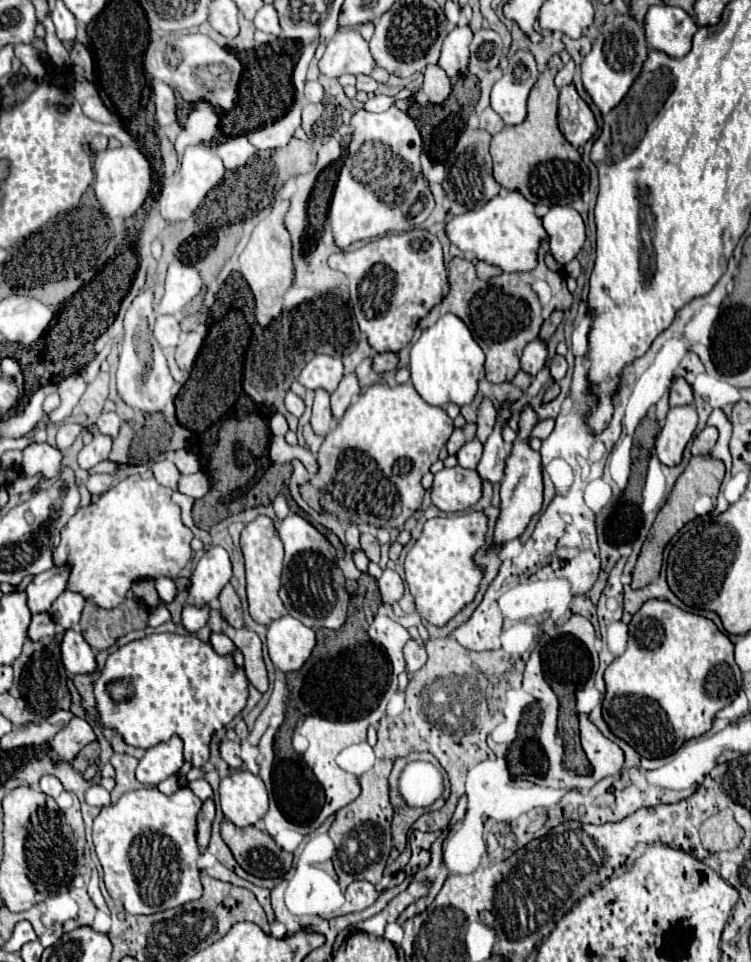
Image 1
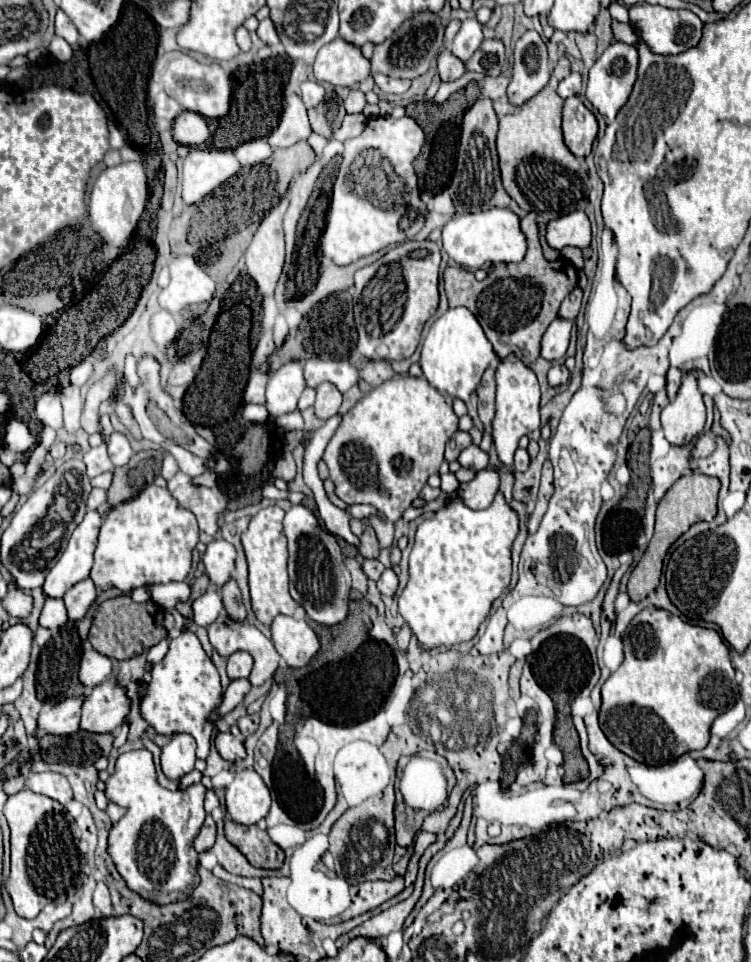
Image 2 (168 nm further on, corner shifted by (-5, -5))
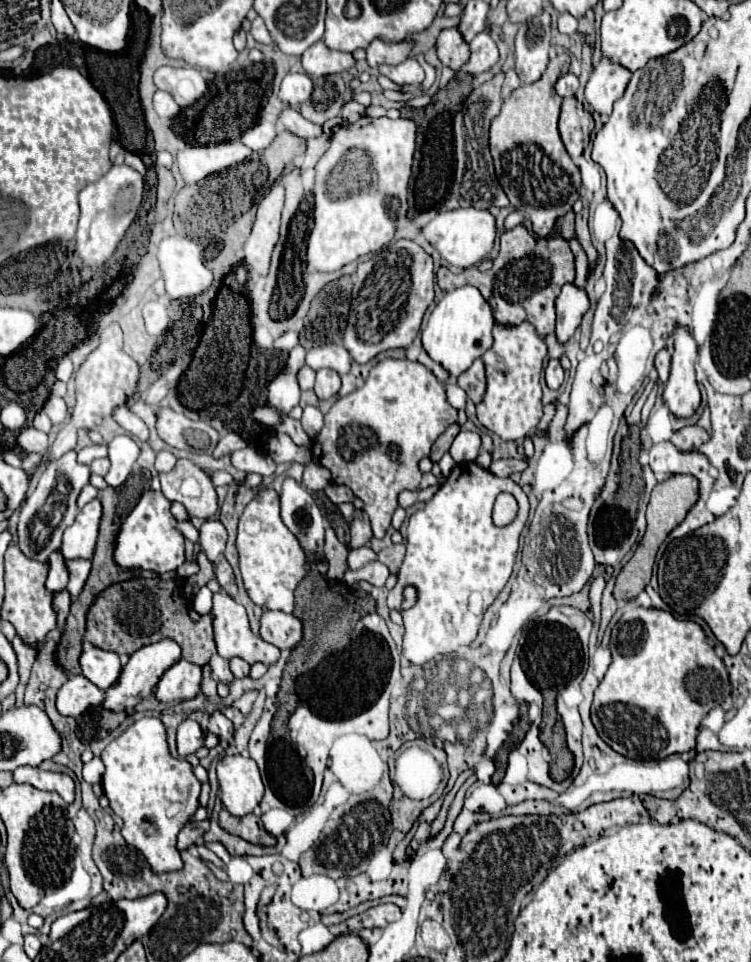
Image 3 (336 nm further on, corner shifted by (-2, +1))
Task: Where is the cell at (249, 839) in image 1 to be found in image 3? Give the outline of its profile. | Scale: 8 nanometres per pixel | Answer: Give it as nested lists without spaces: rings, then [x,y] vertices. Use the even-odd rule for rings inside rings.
[[[226,808],[220,812],[220,826],[234,834],[240,836],[252,844],[262,844],[262,846],[274,846],[276,838],[266,832],[260,816],[256,814],[246,814],[246,816],[232,816]]]

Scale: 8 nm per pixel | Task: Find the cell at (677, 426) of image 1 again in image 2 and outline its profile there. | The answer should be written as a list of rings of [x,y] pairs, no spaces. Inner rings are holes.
[[[693,374],[683,376],[683,384],[675,400],[671,400],[661,412],[661,424],[671,446],[687,446],[703,432],[705,404]]]

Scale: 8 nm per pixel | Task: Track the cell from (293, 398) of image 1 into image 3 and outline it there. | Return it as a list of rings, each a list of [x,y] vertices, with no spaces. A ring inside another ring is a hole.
[[[302,366],[300,368],[300,372],[298,372],[298,384],[300,384],[300,388],[302,390],[310,390],[312,386],[314,386],[314,370],[310,370],[310,366]]]

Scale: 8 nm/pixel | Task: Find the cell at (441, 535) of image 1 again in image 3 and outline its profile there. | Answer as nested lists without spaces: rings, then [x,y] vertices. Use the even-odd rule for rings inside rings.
[[[468,462],[468,464],[456,464],[450,476],[446,478],[446,482],[440,486],[440,490],[428,502],[424,502],[422,510],[416,510],[410,516],[408,536],[406,536],[408,542],[406,558],[398,570],[398,582],[388,594],[388,608],[400,610],[404,586],[414,584],[418,588],[418,602],[412,608],[402,610],[402,618],[404,618],[402,654],[408,662],[420,666],[432,660],[434,656],[452,654],[462,646],[470,646],[470,642],[478,634],[484,612],[502,592],[502,588],[506,586],[512,574],[518,540],[526,524],[528,510],[530,510],[528,496],[512,478],[498,478],[490,470],[480,468],[476,462]],[[500,492],[510,492],[518,500],[518,516],[510,526],[504,528],[498,528],[492,522],[492,506]]]

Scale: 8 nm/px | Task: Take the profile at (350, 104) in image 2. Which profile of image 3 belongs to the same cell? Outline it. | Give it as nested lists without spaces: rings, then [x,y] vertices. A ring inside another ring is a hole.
[[[350,102],[350,104],[346,104],[344,108],[342,108],[342,118],[346,120],[346,122],[356,122],[358,118],[362,118],[366,114],[366,108],[362,106],[362,104],[358,104],[358,102]]]

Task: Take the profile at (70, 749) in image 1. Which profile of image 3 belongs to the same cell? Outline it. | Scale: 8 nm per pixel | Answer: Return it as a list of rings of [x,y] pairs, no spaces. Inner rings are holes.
[[[164,638],[162,642],[156,642],[156,644],[150,644],[150,646],[144,646],[144,648],[136,650],[136,652],[128,658],[128,662],[126,662],[122,674],[120,674],[118,684],[114,684],[114,686],[106,692],[106,700],[104,700],[102,706],[104,706],[106,710],[112,710],[112,712],[120,712],[120,710],[132,712],[134,706],[136,706],[140,700],[148,698],[148,696],[154,692],[154,686],[158,684],[158,678],[162,678],[162,674],[164,674],[174,662],[178,662],[180,658],[182,658],[182,648],[180,648],[178,642],[174,642],[174,640],[170,640],[170,638]]]

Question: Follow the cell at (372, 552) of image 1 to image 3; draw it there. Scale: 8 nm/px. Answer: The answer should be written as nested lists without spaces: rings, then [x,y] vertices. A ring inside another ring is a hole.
[[[354,510],[352,522],[350,522],[350,548],[360,548],[366,546],[372,538],[372,528],[370,528],[370,520],[366,518],[364,510]]]

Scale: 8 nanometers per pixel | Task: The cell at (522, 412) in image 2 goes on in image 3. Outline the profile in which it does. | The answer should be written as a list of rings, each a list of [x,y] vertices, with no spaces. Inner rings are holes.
[[[494,324],[494,344],[482,356],[486,366],[486,394],[482,402],[476,404],[476,416],[484,428],[496,432],[502,440],[522,440],[532,428],[538,426],[542,418],[540,370],[546,356],[546,338],[534,330],[534,324]]]

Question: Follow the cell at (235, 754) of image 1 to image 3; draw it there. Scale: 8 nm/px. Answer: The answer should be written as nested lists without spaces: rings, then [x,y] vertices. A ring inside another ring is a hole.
[[[214,712],[208,718],[208,732],[220,736],[220,740],[226,744],[234,736],[234,726],[232,726],[232,722],[222,712]]]

